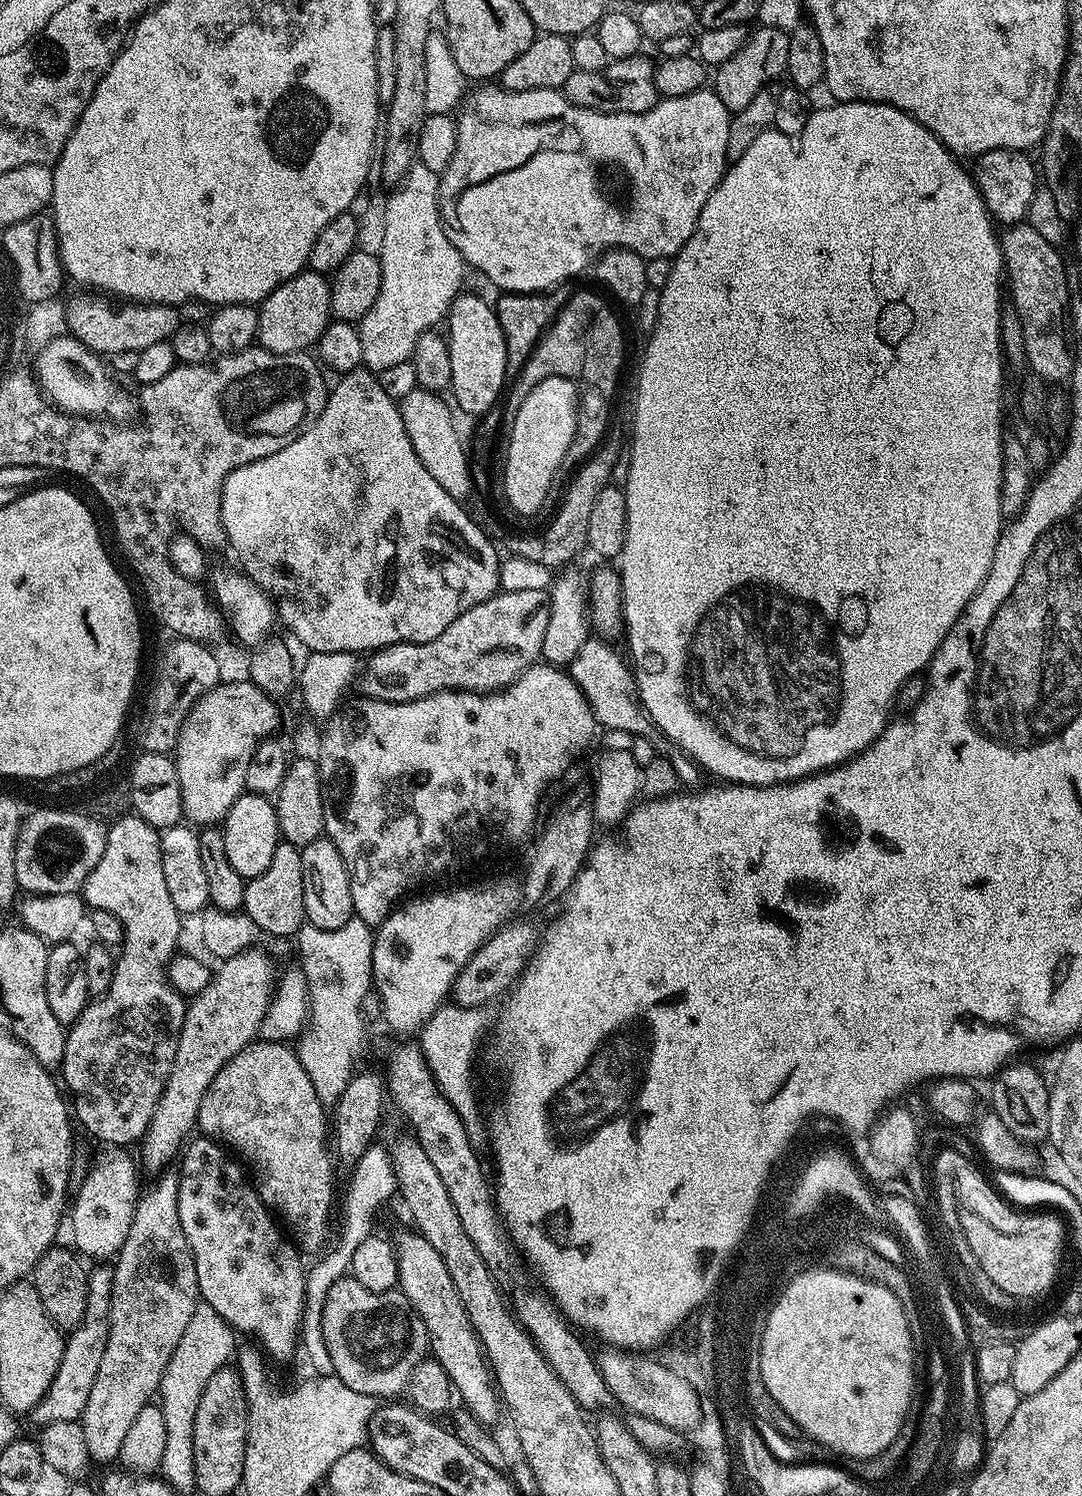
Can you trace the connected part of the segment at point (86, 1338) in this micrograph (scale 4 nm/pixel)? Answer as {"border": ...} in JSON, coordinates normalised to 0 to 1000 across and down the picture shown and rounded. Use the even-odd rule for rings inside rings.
{"border":[[[92,844],[89,848],[80,851],[81,864],[79,865],[79,878],[70,888],[62,891],[57,910],[54,910],[54,918],[50,918],[50,924],[46,924],[46,929],[39,932],[39,937],[31,940],[28,949],[33,953],[48,951],[73,950],[79,943],[79,937],[83,935],[83,928],[87,927],[87,920],[91,918],[91,910],[94,910],[94,905],[98,905],[98,894],[102,884],[102,870],[104,870],[104,848]]]}

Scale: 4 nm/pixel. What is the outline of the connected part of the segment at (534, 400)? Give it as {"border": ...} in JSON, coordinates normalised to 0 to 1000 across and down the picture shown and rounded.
{"border":[[[523,252],[505,253],[486,263],[482,271],[479,273],[475,279],[474,287],[468,292],[470,303],[467,307],[467,330],[470,334],[470,338],[474,340],[478,346],[492,345],[506,334],[506,328],[510,326],[510,320],[514,315],[522,309],[524,301],[527,300],[528,293],[532,289],[534,262],[532,263],[533,255]]]}

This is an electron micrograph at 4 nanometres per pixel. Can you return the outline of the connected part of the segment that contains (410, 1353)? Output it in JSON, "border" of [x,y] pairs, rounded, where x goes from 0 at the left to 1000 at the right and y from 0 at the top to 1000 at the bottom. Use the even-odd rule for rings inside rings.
{"border":[[[318,852],[305,860],[297,880],[298,894],[311,920],[324,929],[348,934],[366,934],[377,926],[383,913],[396,906],[397,896],[392,882],[369,862],[347,864]]]}

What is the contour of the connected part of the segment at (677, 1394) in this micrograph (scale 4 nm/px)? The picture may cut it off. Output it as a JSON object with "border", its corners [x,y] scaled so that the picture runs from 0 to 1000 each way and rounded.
{"border":[[[565,900],[557,902],[559,904],[550,907],[550,910],[555,916],[560,926],[568,936],[570,939],[577,941],[580,945],[587,947],[596,947],[599,949],[604,949],[606,944],[649,944],[649,937],[647,933],[643,931],[643,928],[629,918],[624,914],[609,912],[606,909],[598,909],[598,906],[589,905],[584,902],[576,901],[567,901]]]}

